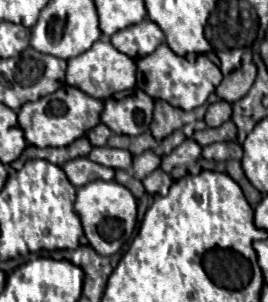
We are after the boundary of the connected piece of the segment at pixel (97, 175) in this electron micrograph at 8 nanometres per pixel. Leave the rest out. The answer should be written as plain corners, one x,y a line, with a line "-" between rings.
76,158
76,160
70,160
68,164
62,166
62,170
66,172
68,180
80,188
92,180
112,180
114,178
114,170
112,168
106,168
102,164
96,164
88,158

